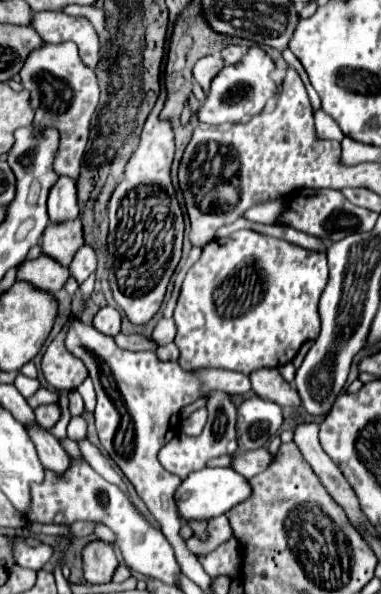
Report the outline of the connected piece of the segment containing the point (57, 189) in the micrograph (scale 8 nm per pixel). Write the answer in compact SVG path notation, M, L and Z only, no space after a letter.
M59 176L59 180L51 186L47 198L49 218L51 222L63 222L79 216L77 204L77 180L69 176Z

